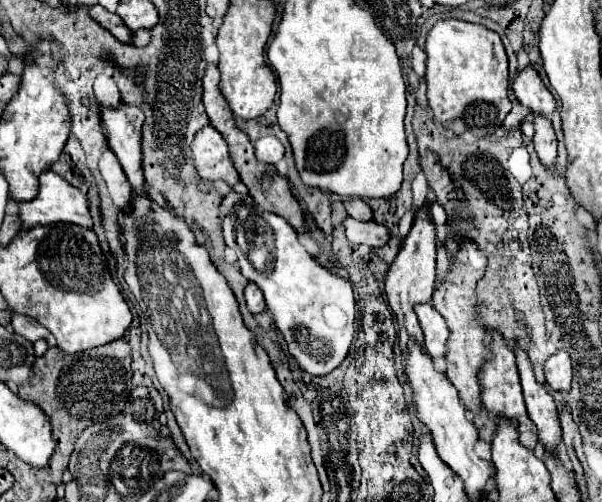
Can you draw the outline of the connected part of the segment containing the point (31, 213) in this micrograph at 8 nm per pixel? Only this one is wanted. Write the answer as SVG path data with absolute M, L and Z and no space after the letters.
M51 170L43 172L37 198L27 204L19 204L19 208L21 208L19 216L21 216L21 222L25 228L47 226L47 224L55 224L55 222L67 222L67 224L77 224L83 228L93 228L93 218L89 214L89 202L85 198L85 194L81 194L63 176L59 176L57 172L51 172Z

